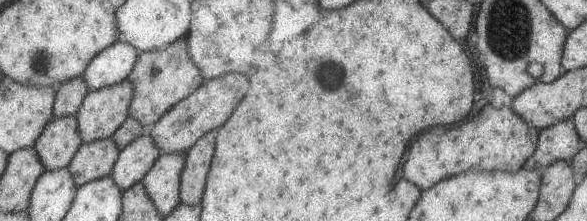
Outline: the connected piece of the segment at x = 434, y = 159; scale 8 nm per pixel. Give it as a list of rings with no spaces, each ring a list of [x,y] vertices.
[[[486,105],[470,121],[446,129],[438,133],[426,131],[422,133],[408,149],[408,159],[404,161],[404,179],[416,185],[420,191],[429,190],[440,180],[451,178],[466,171],[479,172],[515,172],[523,167],[523,163],[534,153],[539,131],[529,126],[519,115],[516,115],[511,108],[502,106],[500,109]]]

